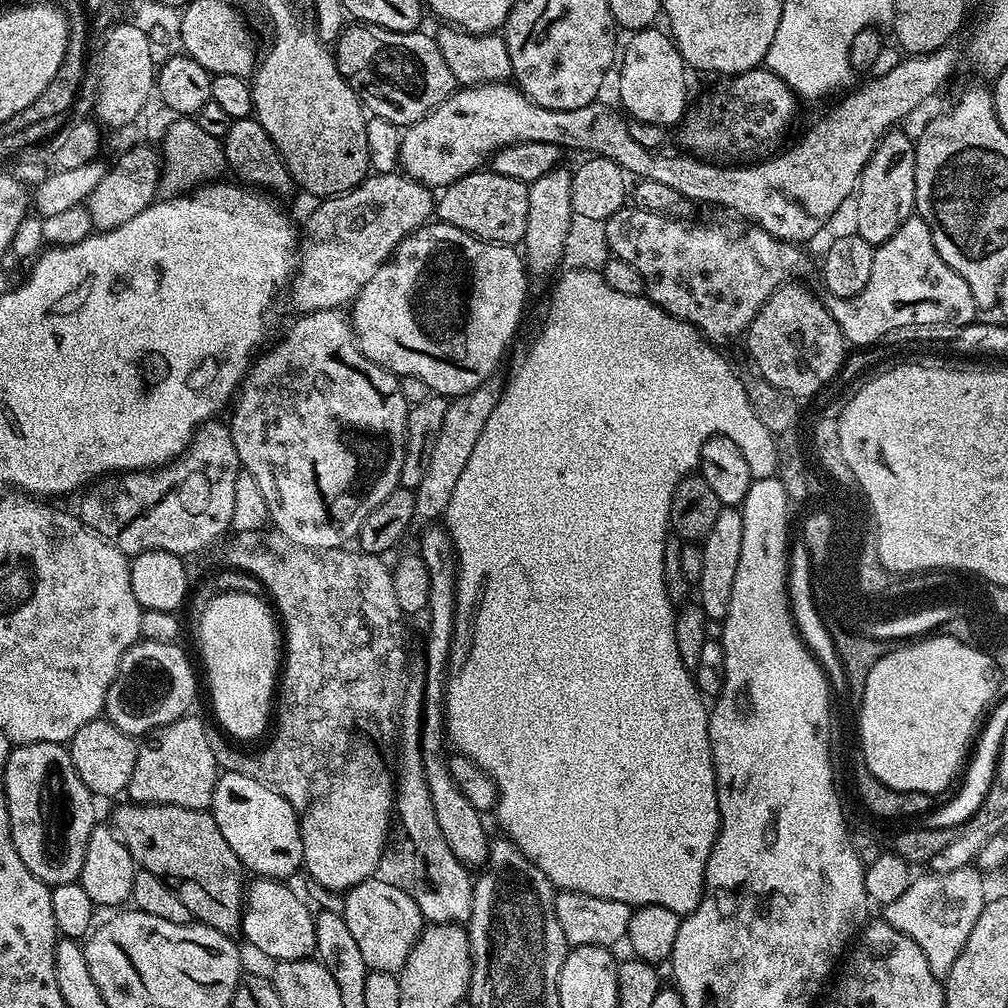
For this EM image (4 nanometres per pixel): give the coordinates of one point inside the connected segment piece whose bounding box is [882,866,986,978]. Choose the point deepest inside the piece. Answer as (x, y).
(939, 910)

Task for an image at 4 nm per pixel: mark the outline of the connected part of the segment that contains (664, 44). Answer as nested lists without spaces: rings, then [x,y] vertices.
[[[660,26],[642,28],[633,31],[629,36],[632,37],[625,48],[623,45],[622,55],[618,60],[621,104],[619,107],[633,121],[641,124],[679,125],[686,115],[690,99],[688,100],[689,73],[686,71],[682,54],[676,49],[676,41]]]

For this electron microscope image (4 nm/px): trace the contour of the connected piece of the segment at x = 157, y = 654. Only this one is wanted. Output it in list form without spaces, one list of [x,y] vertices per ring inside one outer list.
[[[141,639],[132,644],[126,654],[122,654],[118,674],[106,694],[103,710],[103,715],[114,726],[118,726],[118,730],[122,730],[127,736],[140,738],[153,732],[155,728],[174,722],[191,709],[188,707],[196,700],[196,676],[192,673],[192,664],[188,661],[187,654],[180,647],[179,643],[167,644]]]

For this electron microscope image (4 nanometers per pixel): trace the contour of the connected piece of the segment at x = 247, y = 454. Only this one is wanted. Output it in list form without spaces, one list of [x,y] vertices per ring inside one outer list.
[[[344,308],[314,310],[297,315],[297,317],[297,320],[289,326],[288,333],[265,356],[260,354],[255,357],[252,367],[244,377],[238,399],[231,409],[233,412],[230,427],[234,438],[234,450],[238,450],[241,469],[249,472],[254,478],[254,482],[258,482],[259,488],[262,489],[262,495],[266,497],[268,515],[275,531],[286,534],[286,538],[290,538],[290,542],[294,542],[298,546],[343,548],[359,537],[362,522],[366,522],[366,514],[370,514],[370,510],[374,510],[374,506],[378,506],[378,502],[382,502],[382,498],[386,498],[400,487],[404,445],[408,442],[410,405],[406,402],[406,398],[402,398],[400,377],[382,366],[370,362],[370,358],[366,358],[366,354],[362,354],[362,350],[356,342],[356,333],[352,331],[349,313]]]

